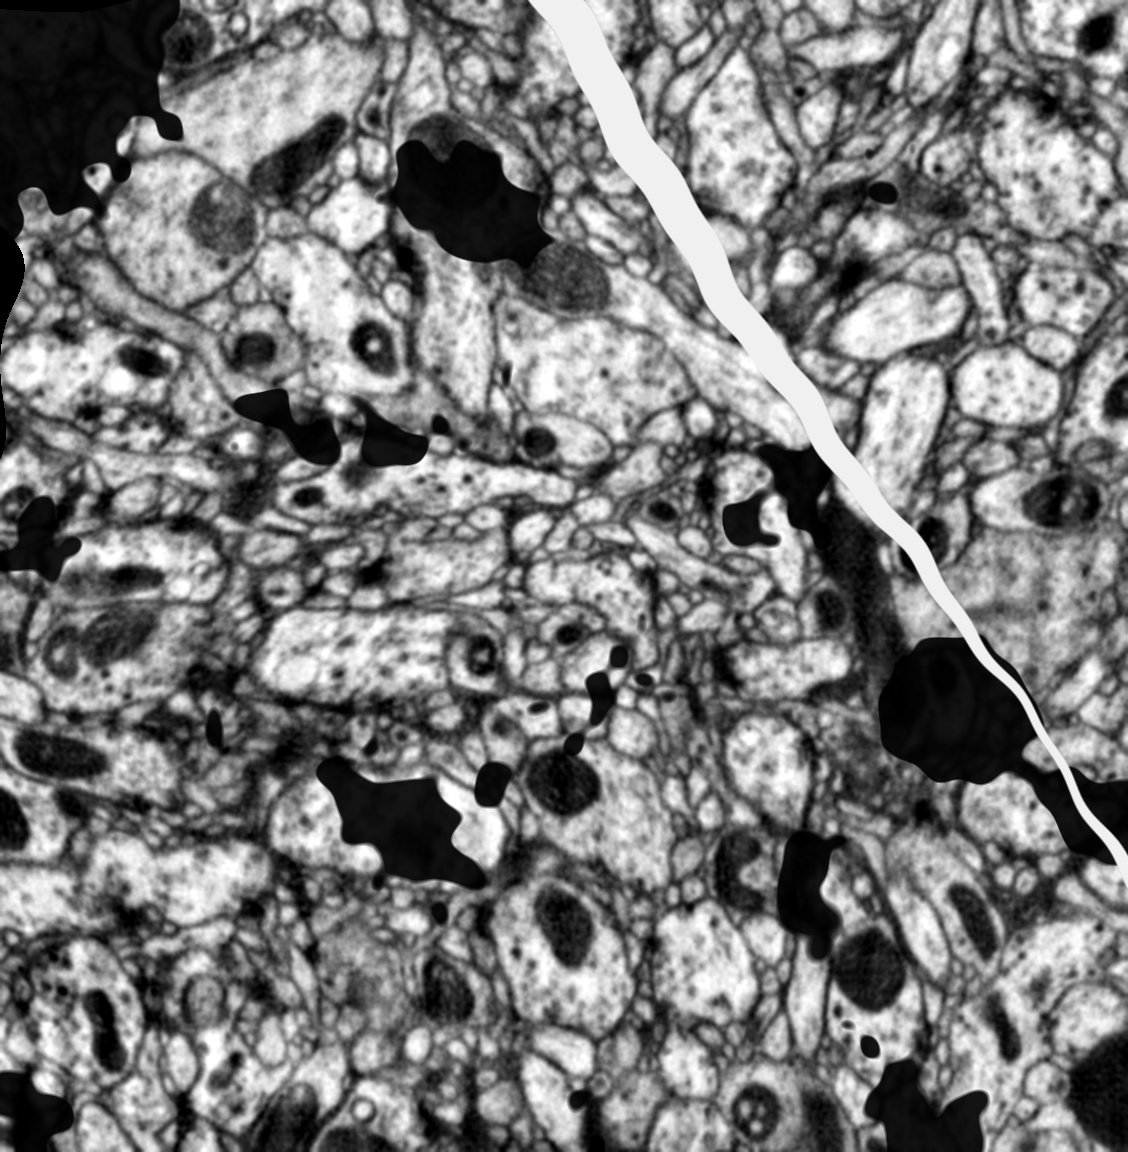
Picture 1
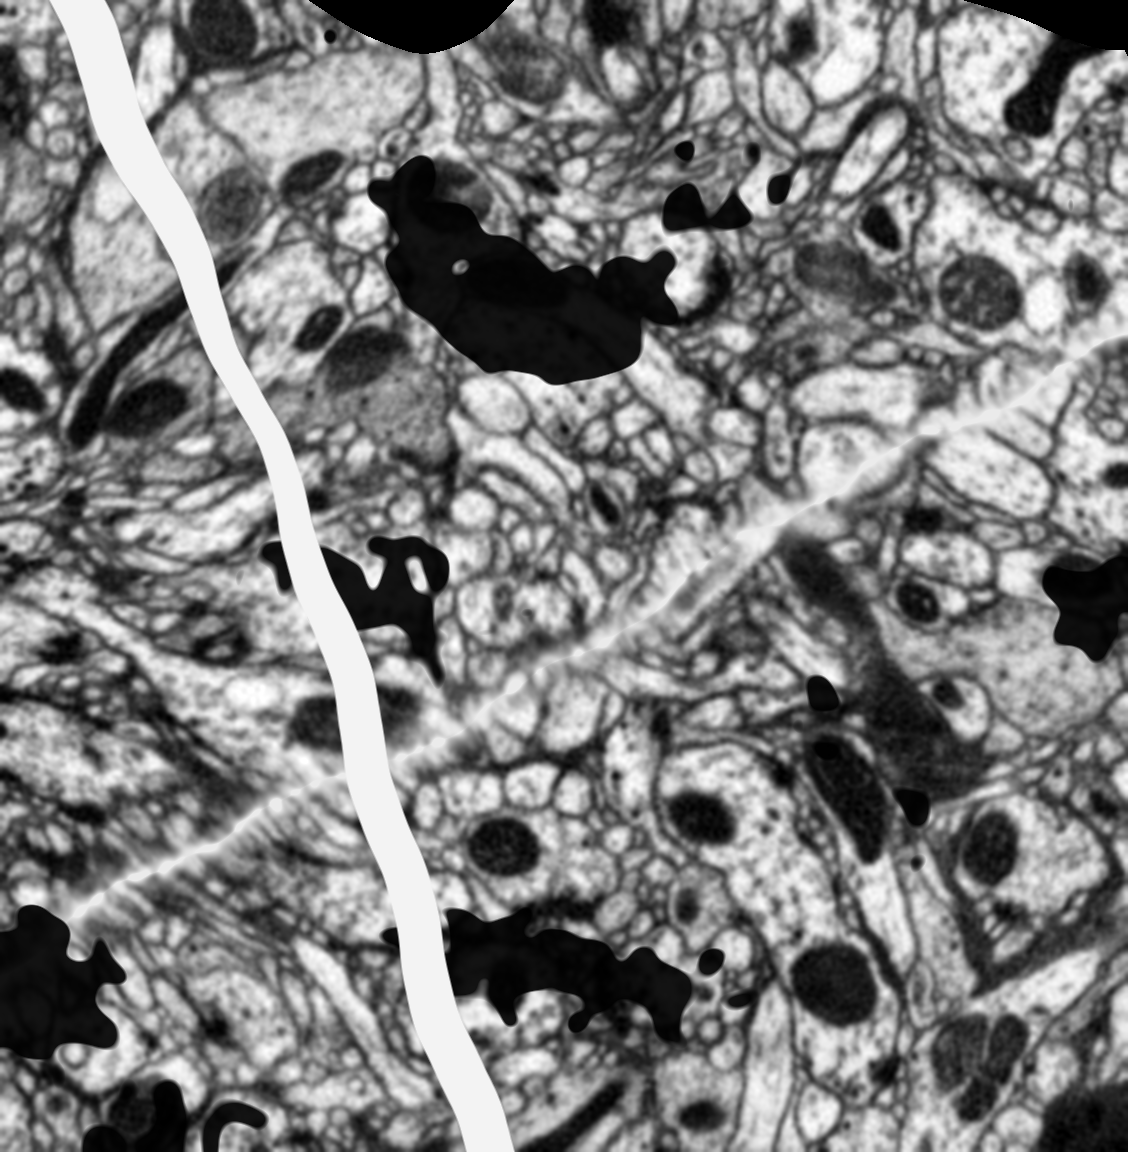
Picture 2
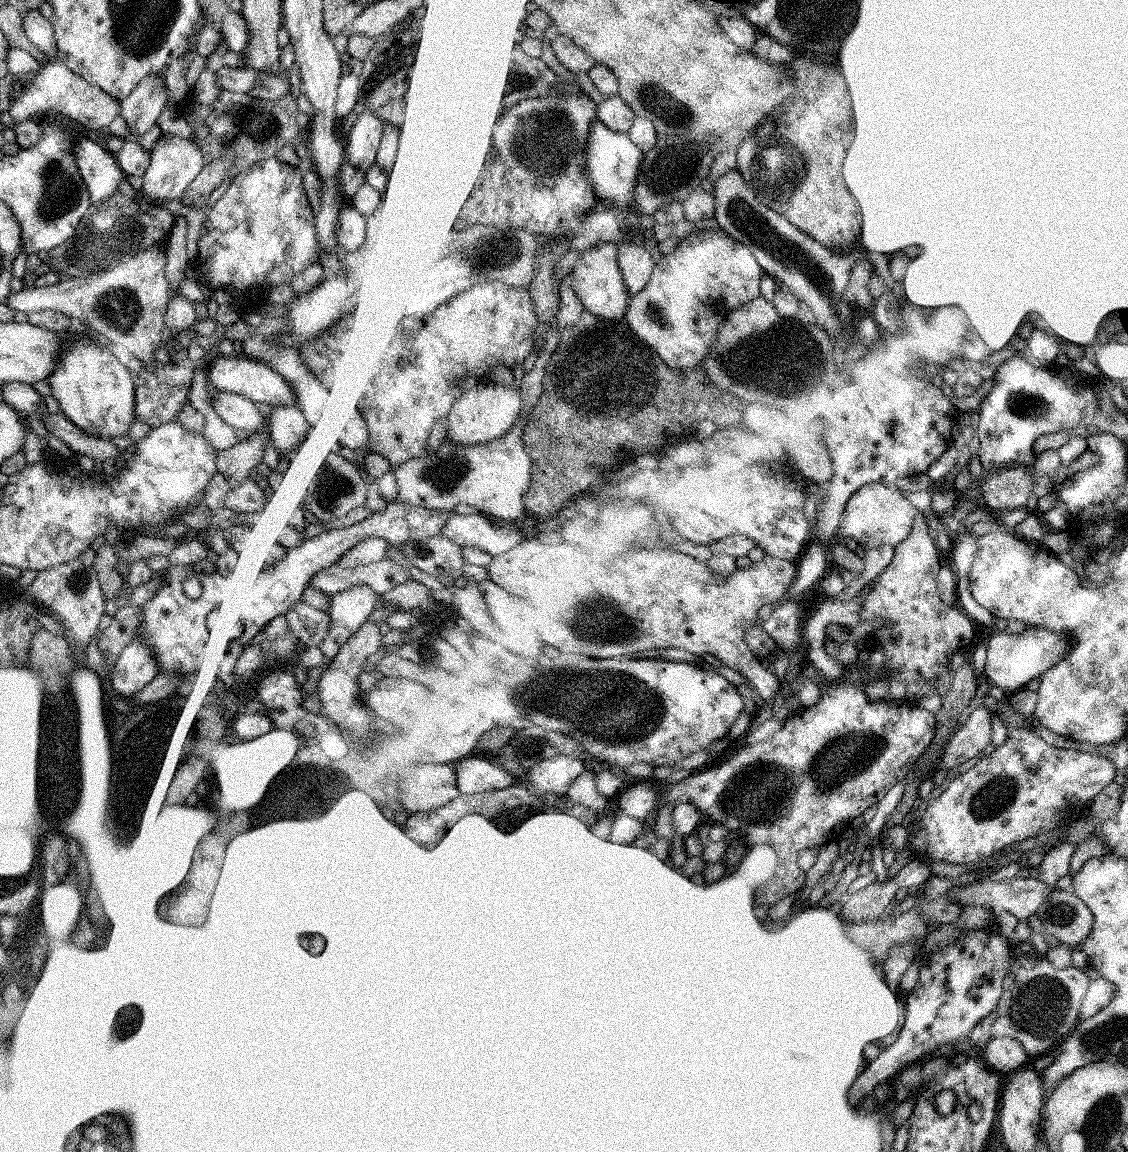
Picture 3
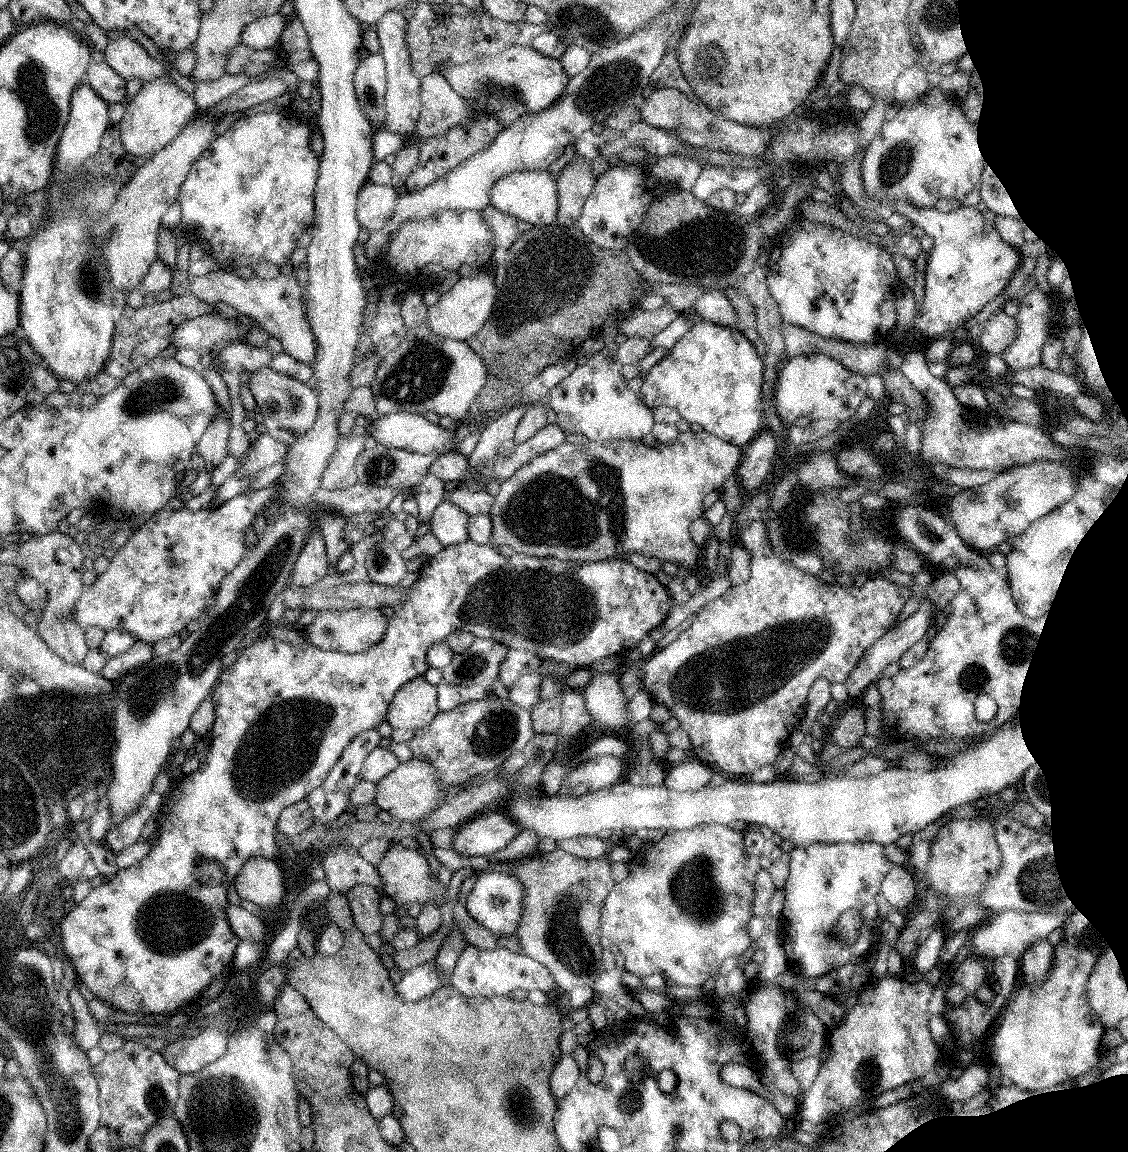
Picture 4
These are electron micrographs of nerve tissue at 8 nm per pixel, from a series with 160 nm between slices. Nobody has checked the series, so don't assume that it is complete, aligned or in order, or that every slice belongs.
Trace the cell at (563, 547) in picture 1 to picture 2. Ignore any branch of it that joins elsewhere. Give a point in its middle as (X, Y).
(459, 555)

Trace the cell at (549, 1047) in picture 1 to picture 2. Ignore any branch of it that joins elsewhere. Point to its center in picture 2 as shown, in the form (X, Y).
(511, 1068)

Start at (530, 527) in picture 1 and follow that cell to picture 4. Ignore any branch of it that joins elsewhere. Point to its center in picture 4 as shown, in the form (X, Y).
(404, 431)

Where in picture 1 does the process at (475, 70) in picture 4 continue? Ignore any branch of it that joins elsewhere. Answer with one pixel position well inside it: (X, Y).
(353, 215)

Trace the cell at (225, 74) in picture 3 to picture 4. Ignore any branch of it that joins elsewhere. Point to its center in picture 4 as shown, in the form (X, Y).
(263, 34)

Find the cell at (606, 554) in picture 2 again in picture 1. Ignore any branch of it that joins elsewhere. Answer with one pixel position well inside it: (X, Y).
(693, 539)

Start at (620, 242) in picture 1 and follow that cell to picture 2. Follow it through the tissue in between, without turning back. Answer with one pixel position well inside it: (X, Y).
(561, 236)

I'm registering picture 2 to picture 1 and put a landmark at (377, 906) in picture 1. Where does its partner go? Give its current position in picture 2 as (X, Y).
(264, 934)

